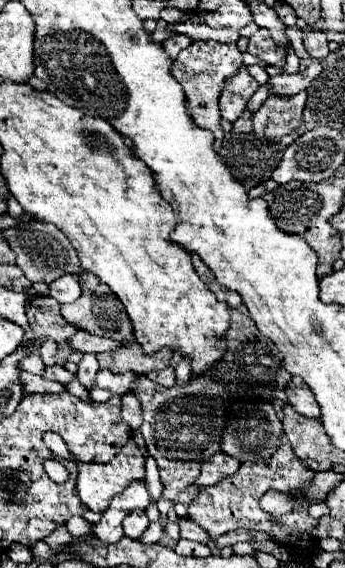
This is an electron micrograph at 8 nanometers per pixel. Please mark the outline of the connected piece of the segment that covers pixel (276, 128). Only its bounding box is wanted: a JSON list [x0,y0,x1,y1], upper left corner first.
[253,90,307,140]

